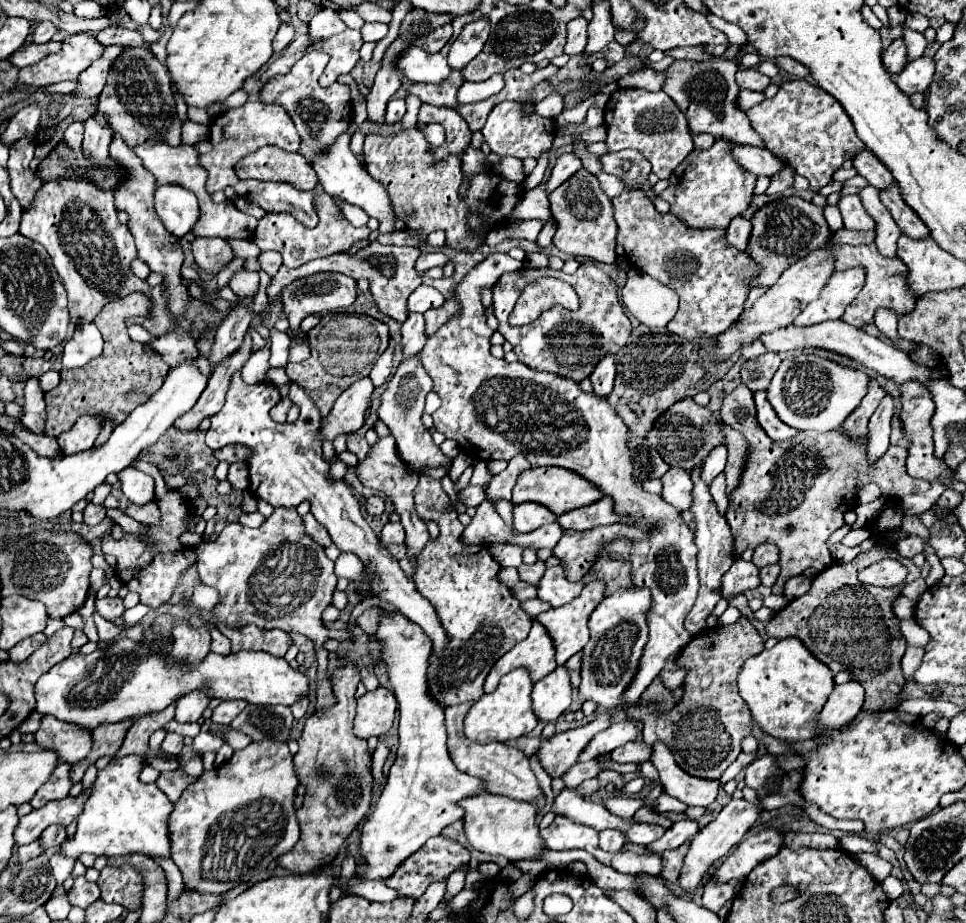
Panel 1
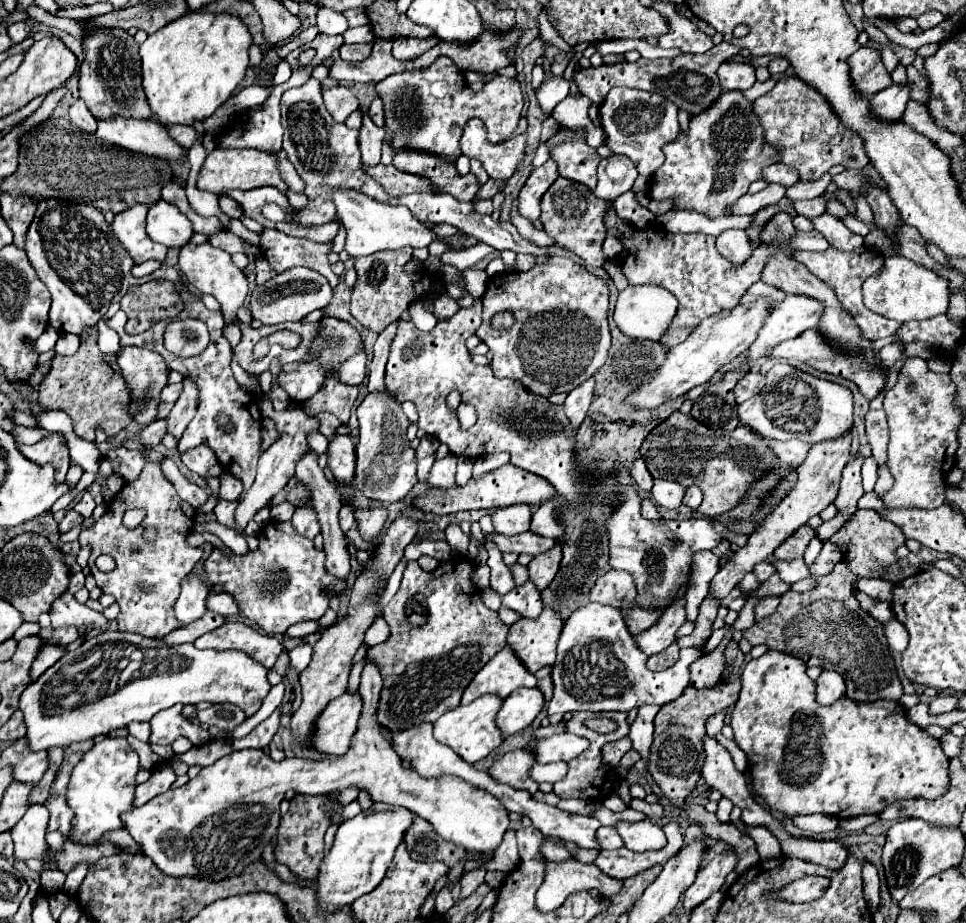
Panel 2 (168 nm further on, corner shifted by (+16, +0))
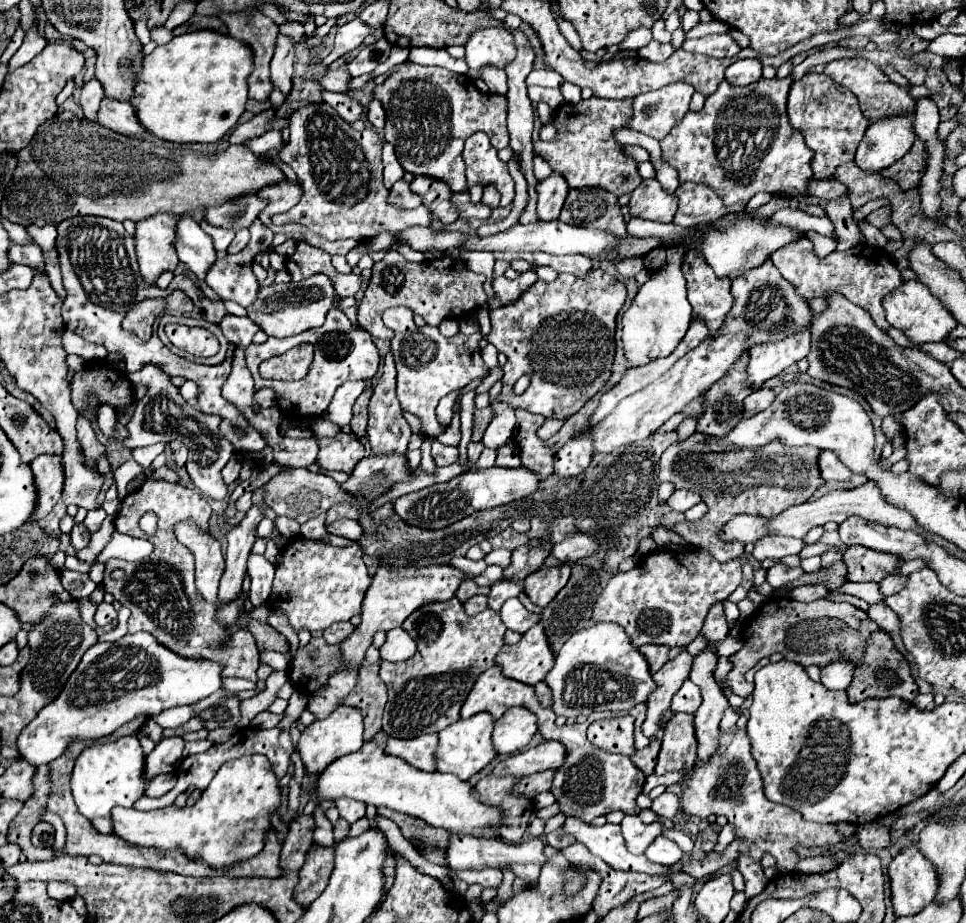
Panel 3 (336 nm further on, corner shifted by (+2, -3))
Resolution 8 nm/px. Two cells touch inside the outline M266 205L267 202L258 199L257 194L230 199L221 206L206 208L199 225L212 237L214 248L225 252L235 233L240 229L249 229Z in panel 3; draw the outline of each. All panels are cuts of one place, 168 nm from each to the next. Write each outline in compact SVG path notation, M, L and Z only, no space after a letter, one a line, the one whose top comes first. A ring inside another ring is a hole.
M250 194L230 199L221 206L206 208L203 218L210 225L237 232L240 229L249 229L250 224L258 219L266 205L267 202L258 199L257 194Z
M206 219L200 220L199 225L206 234L212 237L213 246L218 252L225 252L228 249L236 233L231 229L222 229L221 227L210 225Z

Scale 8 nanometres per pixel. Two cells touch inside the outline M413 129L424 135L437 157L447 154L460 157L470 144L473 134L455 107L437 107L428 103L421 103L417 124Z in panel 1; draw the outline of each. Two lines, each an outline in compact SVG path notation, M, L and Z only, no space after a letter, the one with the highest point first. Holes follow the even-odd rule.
M421 103L417 124L425 126L432 123L443 126L446 134L446 141L442 146L431 148L434 156L443 157L447 154L455 154L460 157L464 154L464 150L471 142L470 137L473 132L455 107L437 107Z
M438 123L427 124L425 126L419 126L415 124L413 129L421 132L424 135L426 141L428 141L431 148L438 148L442 146L446 141L446 134L443 126Z

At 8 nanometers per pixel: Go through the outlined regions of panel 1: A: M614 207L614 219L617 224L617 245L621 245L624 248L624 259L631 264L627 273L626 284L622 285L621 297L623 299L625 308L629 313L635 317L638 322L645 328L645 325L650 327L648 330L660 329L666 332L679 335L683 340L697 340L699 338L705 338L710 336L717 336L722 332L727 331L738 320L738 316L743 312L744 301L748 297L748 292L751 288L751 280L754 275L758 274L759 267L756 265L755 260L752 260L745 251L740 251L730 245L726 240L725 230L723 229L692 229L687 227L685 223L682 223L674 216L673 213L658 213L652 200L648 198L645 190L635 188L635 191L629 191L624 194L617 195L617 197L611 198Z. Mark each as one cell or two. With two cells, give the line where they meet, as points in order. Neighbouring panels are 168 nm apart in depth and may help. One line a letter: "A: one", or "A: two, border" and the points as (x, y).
A: two, border (631, 266), (644, 270), (669, 286), (677, 295), (678, 308), (665, 329)

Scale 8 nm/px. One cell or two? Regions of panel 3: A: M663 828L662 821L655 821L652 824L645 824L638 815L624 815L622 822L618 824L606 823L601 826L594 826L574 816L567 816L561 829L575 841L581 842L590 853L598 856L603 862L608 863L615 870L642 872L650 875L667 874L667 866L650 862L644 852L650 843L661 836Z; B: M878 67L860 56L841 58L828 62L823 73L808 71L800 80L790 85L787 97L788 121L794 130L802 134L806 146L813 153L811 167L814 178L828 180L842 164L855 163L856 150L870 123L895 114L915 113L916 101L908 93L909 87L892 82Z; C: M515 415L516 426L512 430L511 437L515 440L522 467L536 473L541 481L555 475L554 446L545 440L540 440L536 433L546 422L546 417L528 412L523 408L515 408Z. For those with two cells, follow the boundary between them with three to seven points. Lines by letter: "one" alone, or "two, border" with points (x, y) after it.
A: two, border (620, 825), (625, 847), (631, 853), (643, 855)
B: two, border (823, 73), (854, 96), (859, 109), (871, 122)
C: one

